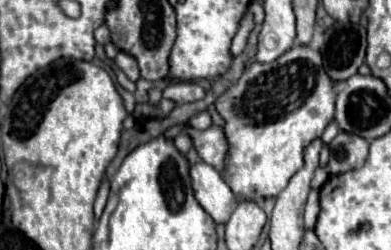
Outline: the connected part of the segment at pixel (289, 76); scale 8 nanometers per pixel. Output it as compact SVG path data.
M293 45L273 63L249 63L241 79L231 85L215 103L219 115L225 119L223 129L231 147L223 179L233 189L233 193L241 199L279 195L279 191L285 189L293 173L301 169L303 151L309 147L309 143L319 139L325 127L333 121L335 97L335 81L323 69L321 51L311 49L309 45Z

